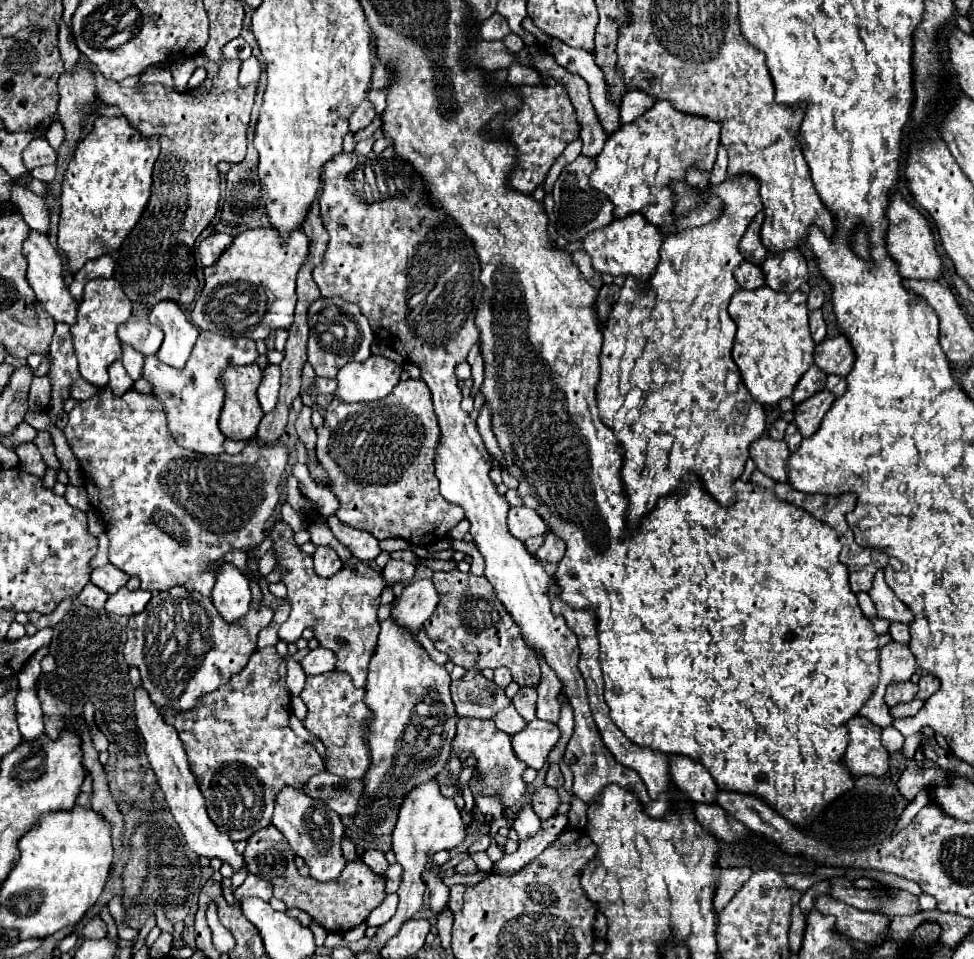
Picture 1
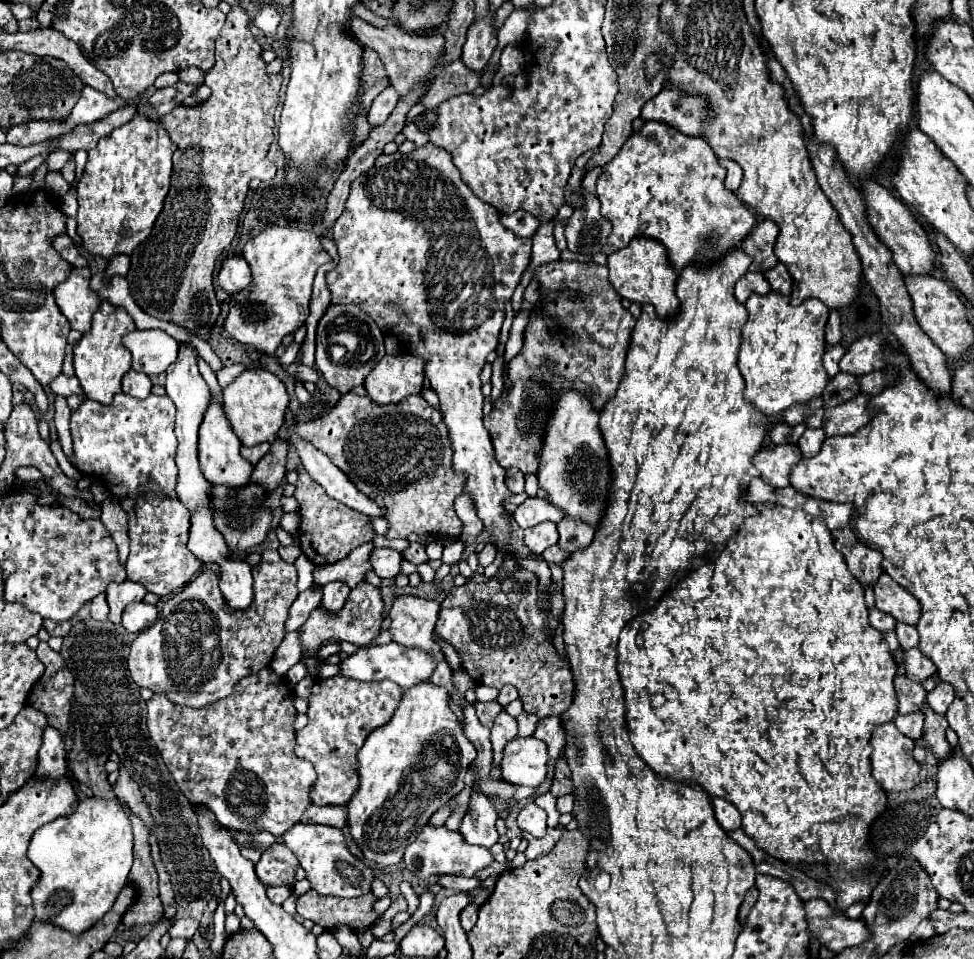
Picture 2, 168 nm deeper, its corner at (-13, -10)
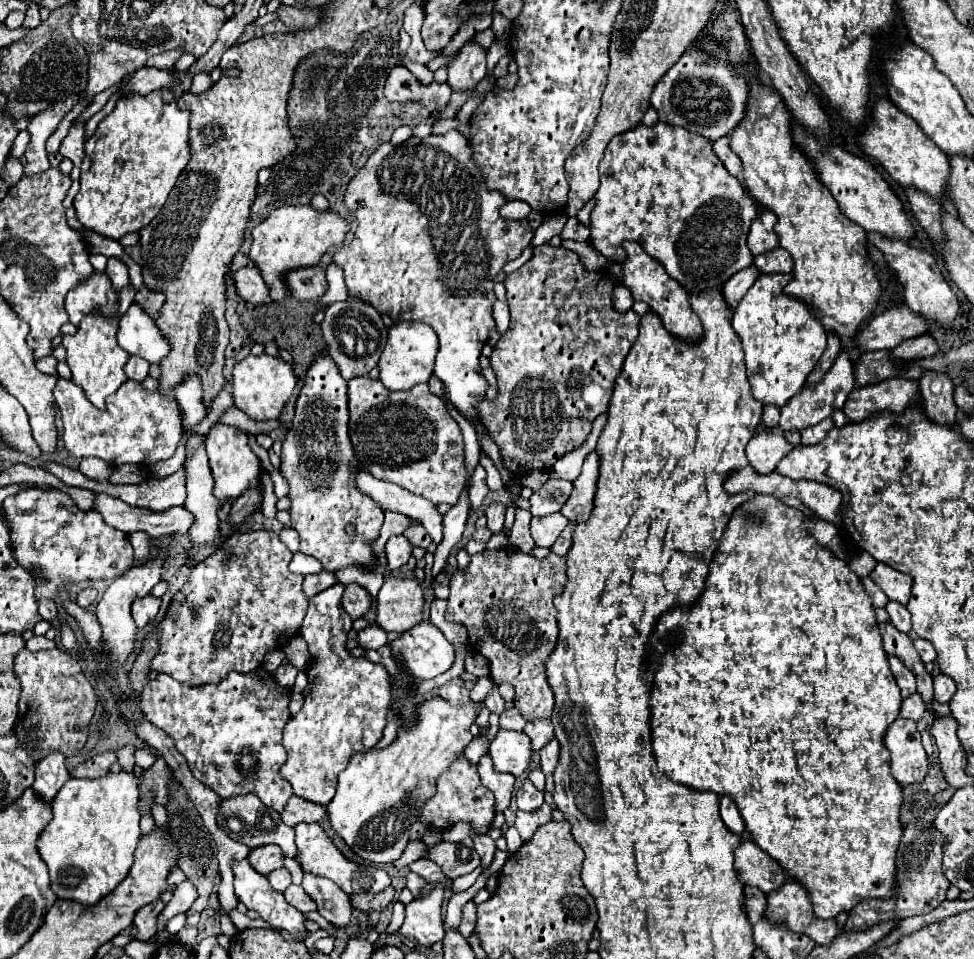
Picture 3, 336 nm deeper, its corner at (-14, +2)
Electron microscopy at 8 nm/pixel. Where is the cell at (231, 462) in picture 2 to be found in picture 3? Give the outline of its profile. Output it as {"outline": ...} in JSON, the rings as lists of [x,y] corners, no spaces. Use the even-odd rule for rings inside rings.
{"outline":[[[214,424],[210,432],[206,434],[206,452],[210,458],[210,468],[214,476],[214,496],[222,500],[232,500],[238,498],[248,486],[258,484],[258,474],[262,470],[258,456],[252,452],[248,446],[246,434],[236,428],[236,426],[226,426],[226,424]]]}

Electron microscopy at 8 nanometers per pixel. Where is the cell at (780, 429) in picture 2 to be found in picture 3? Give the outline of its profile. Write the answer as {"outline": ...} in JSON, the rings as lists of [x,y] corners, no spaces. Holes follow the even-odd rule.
{"outline":[[[764,406],[764,416],[762,416],[762,422],[768,426],[768,428],[778,428],[778,418],[780,418],[780,408],[776,406]]]}

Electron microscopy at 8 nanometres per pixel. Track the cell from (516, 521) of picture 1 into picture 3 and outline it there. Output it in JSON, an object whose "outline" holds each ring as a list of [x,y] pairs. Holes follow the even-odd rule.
{"outline":[[[560,512],[542,516],[542,518],[532,518],[530,530],[532,530],[532,538],[534,538],[536,546],[550,548],[554,544],[554,540],[558,538],[558,534],[566,528],[566,524],[568,524],[568,520]]]}

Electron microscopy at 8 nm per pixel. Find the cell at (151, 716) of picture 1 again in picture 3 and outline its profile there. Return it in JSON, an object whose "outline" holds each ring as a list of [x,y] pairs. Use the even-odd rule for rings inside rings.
{"outline":[[[244,858],[244,860],[234,860],[234,862],[232,862],[232,872],[234,872],[236,896],[238,896],[238,900],[240,900],[248,910],[256,910],[256,912],[260,914],[260,918],[262,918],[264,922],[268,922],[272,928],[276,928],[276,930],[280,930],[280,932],[288,932],[290,940],[296,940],[296,942],[302,942],[302,940],[304,940],[304,936],[308,934],[308,930],[306,930],[306,926],[304,926],[304,924],[306,924],[304,914],[298,912],[294,906],[290,906],[290,904],[284,900],[284,894],[282,894],[282,892],[278,892],[278,890],[272,888],[270,882],[268,882],[268,878],[262,876],[262,874],[258,874],[258,872],[250,866],[248,858]]]}

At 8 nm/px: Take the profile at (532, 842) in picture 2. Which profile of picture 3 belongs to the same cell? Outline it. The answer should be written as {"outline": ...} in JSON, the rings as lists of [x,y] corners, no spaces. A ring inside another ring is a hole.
{"outline":[[[544,804],[540,810],[536,810],[536,812],[522,812],[522,810],[518,810],[516,812],[516,828],[518,828],[518,832],[520,832],[520,836],[522,836],[522,840],[524,842],[528,842],[530,838],[532,838],[532,834],[542,826],[542,824],[546,824],[546,822],[550,822],[552,820],[552,808],[548,806],[548,804]]]}

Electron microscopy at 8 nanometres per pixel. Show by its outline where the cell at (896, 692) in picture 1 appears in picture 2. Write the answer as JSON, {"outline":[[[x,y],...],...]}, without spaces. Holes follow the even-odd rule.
{"outline":[[[903,674],[895,678],[895,690],[897,690],[897,700],[899,700],[899,714],[911,714],[921,710],[921,704],[927,698],[925,688],[919,682],[909,682]]]}

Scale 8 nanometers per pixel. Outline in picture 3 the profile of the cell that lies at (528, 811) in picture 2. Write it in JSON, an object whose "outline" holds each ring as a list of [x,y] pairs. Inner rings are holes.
{"outline":[[[524,780],[522,788],[516,792],[516,802],[518,802],[520,810],[532,812],[544,804],[544,794],[538,792],[530,780]]]}

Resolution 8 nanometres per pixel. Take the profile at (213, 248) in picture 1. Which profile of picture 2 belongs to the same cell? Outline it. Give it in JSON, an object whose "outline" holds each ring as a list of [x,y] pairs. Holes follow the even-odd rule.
{"outline":[[[229,256],[223,260],[219,272],[219,286],[227,294],[237,294],[251,284],[251,270],[243,256]]]}

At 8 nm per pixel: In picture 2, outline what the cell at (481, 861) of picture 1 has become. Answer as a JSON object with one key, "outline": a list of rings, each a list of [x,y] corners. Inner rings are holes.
{"outline":[[[425,826],[417,840],[407,846],[405,858],[403,858],[407,870],[411,870],[417,878],[425,880],[429,876],[443,876],[443,874],[455,874],[455,876],[475,876],[477,870],[487,868],[493,862],[493,856],[483,846],[471,846],[467,844],[459,832],[451,832],[445,826],[433,828]]]}

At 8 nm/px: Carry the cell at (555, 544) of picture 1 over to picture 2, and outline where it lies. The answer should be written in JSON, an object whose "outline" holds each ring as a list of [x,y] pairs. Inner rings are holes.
{"outline":[[[565,516],[557,524],[557,530],[559,530],[559,546],[567,554],[573,554],[575,550],[587,548],[593,540],[593,534],[595,534],[595,528],[591,528],[587,522],[575,520],[571,516]]]}

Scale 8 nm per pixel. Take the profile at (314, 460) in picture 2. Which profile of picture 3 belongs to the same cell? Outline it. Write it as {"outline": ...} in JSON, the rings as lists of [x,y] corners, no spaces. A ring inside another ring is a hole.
{"outline":[[[360,468],[352,470],[352,476],[356,482],[356,488],[362,494],[370,496],[382,510],[400,512],[420,520],[426,532],[432,536],[432,542],[434,544],[442,542],[442,514],[436,510],[436,504],[426,502],[424,498],[418,498],[396,484],[380,482],[370,472],[364,472]]]}

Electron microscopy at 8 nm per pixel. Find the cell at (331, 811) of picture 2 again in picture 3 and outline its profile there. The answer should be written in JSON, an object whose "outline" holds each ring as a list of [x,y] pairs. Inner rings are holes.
{"outline":[[[300,796],[290,798],[290,802],[286,804],[286,810],[282,810],[282,820],[288,826],[296,826],[300,822],[318,822],[326,816],[326,806],[314,804],[310,800],[304,800]]]}

